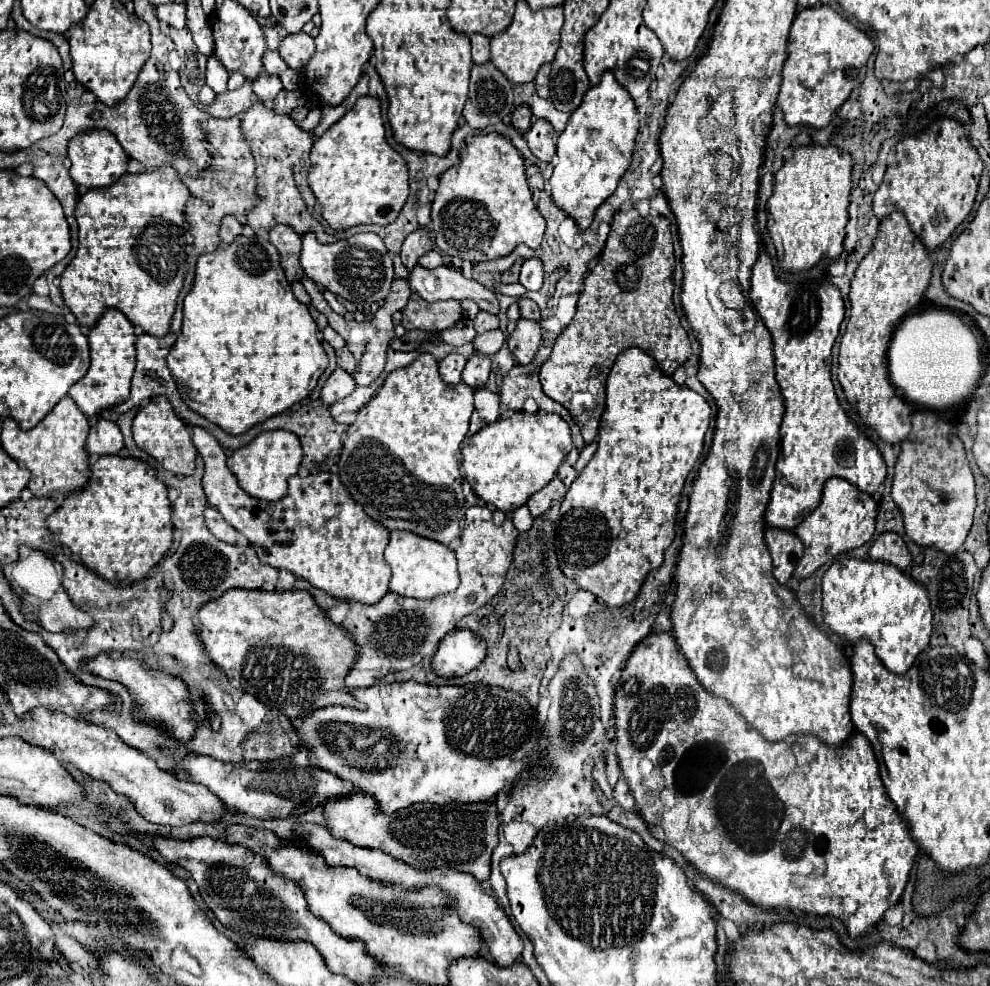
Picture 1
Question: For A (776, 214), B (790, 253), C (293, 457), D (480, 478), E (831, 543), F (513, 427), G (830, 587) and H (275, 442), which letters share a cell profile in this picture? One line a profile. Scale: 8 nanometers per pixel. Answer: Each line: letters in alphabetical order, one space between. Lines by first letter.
A B
C H
D F
E
G

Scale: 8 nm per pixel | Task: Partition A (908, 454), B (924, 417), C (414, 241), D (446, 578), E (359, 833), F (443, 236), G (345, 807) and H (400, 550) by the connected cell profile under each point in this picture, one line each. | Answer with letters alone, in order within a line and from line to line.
A B
C
D H
E G
F

